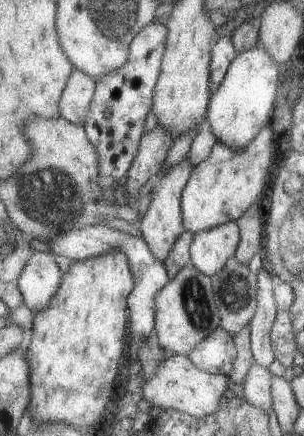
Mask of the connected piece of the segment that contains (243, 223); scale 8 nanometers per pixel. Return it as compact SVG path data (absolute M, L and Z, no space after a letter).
M254 204L237 220L241 230L241 239L235 257L245 265L250 264L262 248L262 229L266 226L260 222L258 213L258 204Z

